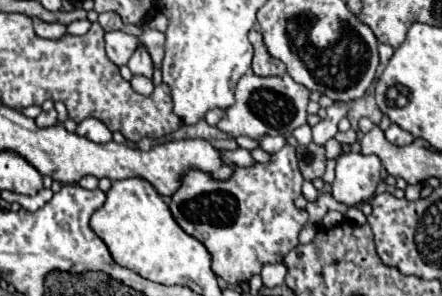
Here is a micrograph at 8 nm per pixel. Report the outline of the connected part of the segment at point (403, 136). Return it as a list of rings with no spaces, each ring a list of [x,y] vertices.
[[[392,124],[384,134],[386,134],[386,140],[392,142],[392,144],[396,144],[396,146],[406,146],[406,144],[410,144],[410,142],[414,140],[410,132],[402,130],[402,128],[396,126],[396,124]]]

